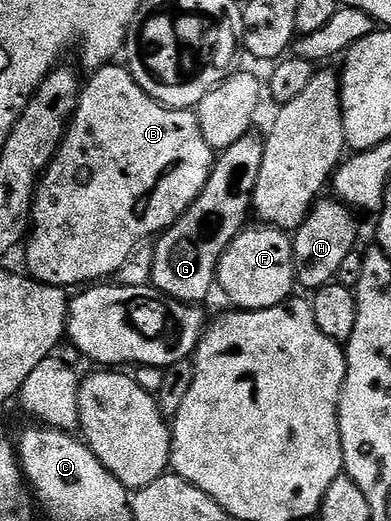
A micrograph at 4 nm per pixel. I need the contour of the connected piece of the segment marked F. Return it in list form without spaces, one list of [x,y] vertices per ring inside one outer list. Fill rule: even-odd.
[[[268,226],[246,227],[227,246],[217,267],[215,281],[225,291],[232,307],[237,310],[267,310],[284,304],[294,295],[297,269],[293,267],[293,241],[279,228]]]

